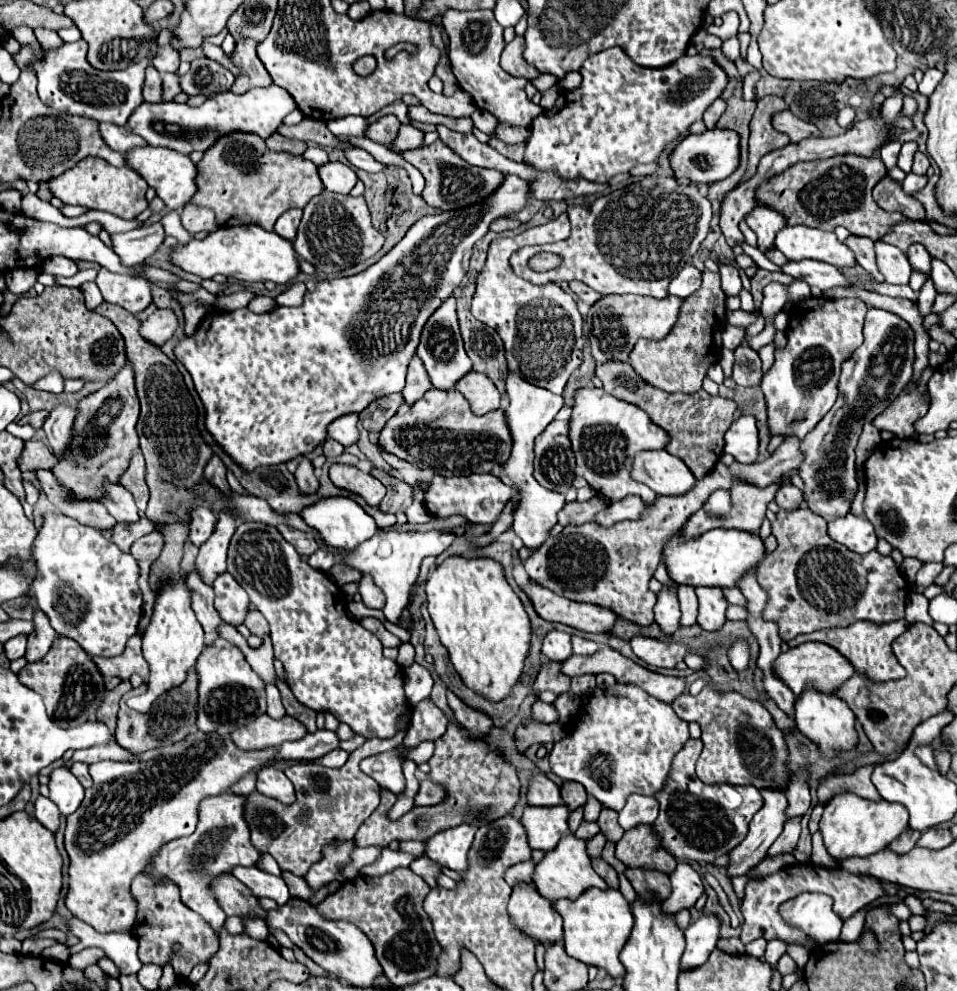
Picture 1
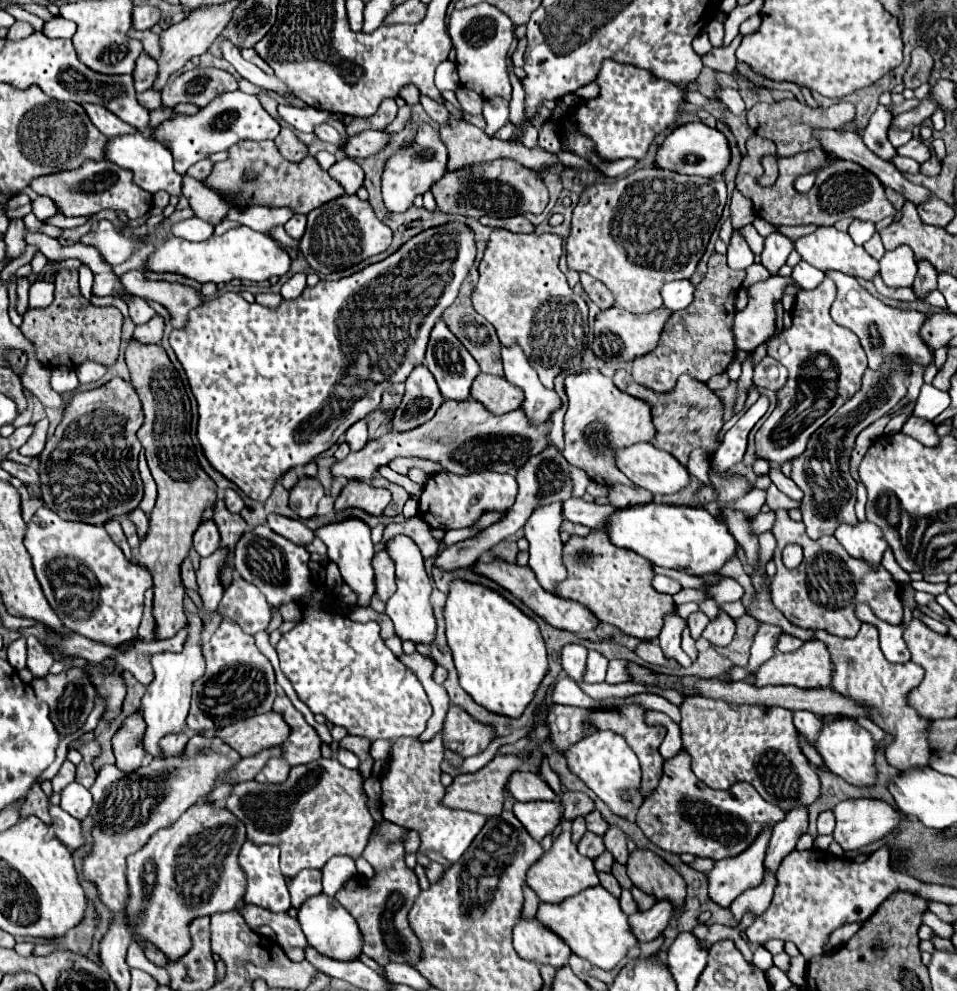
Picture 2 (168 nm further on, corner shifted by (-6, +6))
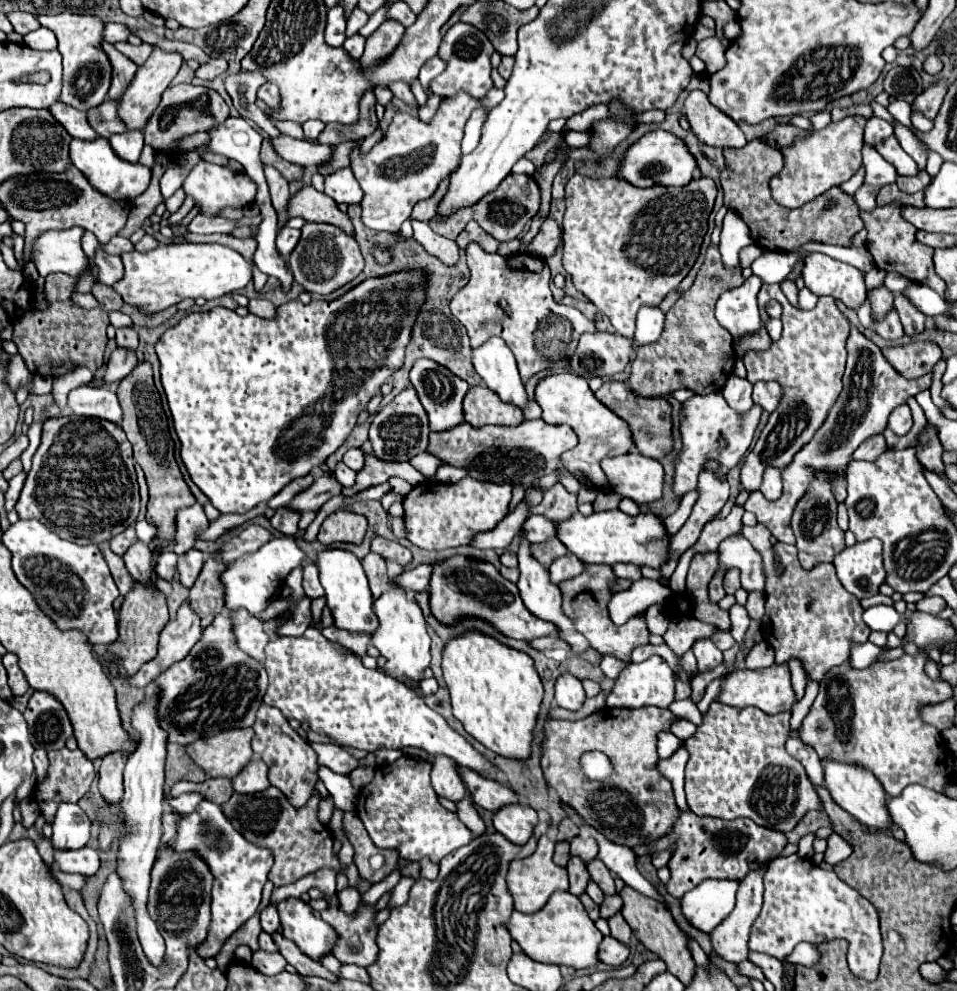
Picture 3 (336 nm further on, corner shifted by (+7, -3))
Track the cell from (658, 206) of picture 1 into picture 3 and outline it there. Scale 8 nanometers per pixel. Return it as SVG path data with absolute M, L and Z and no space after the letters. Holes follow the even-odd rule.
M576 173L566 183L562 265L566 273L572 277L576 289L584 293L610 319L614 329L624 337L632 337L636 331L638 307L642 303L660 305L660 301L670 291L674 291L692 269L708 229L706 225L714 207L714 199L716 199L716 185L710 177L694 179L686 187L656 185L654 191L642 191L640 187L634 187L618 177L588 179ZM640 213L642 213L642 231L632 231L636 229L634 223Z

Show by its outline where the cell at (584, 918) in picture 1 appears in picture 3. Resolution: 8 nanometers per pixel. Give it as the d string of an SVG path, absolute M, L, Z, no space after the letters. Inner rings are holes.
M556 891L550 901L536 913L514 911L508 921L508 931L528 957L540 963L568 965L574 969L590 969L600 965L598 947L604 935L598 931L580 899L568 891Z

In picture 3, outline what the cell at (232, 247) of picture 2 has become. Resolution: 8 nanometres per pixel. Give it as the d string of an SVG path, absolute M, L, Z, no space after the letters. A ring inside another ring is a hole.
M176 243L176 245L158 245L148 253L124 253L124 277L114 285L114 291L130 305L140 307L146 313L162 311L170 305L180 303L182 299L202 297L216 299L226 293L244 289L252 281L254 263L246 261L238 251L218 245L218 243Z

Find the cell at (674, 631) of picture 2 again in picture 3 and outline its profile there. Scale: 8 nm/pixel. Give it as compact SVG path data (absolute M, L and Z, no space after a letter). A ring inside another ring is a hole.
M652 655L650 659L642 663L632 663L618 675L612 687L612 693L606 699L606 705L608 707L628 707L628 709L656 705L656 707L666 709L672 701L674 701L674 671L660 655Z

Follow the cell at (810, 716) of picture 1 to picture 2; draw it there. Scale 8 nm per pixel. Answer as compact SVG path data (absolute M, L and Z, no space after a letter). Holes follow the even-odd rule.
M833 720L833 722L827 722L823 724L823 730L819 732L817 736L817 744L815 744L817 752L823 756L827 768L841 776L845 782L853 784L853 786L875 786L877 784L877 766L875 766L875 750L877 750L877 744L875 740L871 738L871 734L861 728L855 720Z

